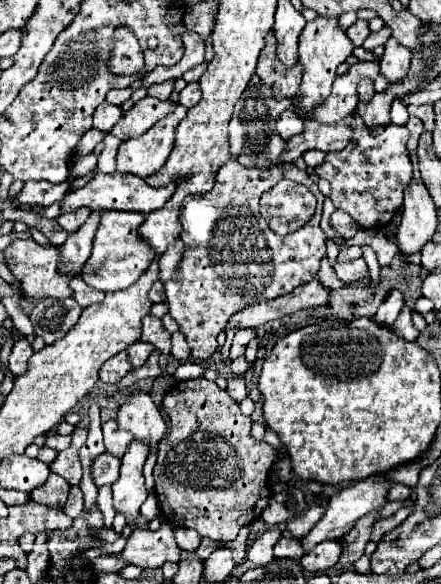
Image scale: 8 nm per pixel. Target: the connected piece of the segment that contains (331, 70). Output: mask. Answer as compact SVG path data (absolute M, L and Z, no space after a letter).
M315 17L313 21L307 21L299 39L299 61L303 63L305 71L303 71L303 81L299 89L301 99L295 107L309 111L309 109L315 109L319 103L325 103L325 99L331 93L337 65L341 65L351 53L353 53L353 43L347 37L347 33L341 29L337 17Z

